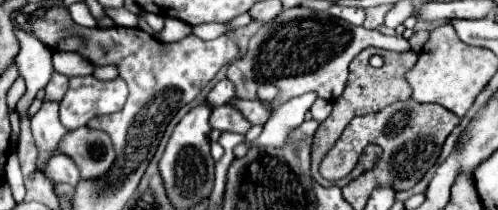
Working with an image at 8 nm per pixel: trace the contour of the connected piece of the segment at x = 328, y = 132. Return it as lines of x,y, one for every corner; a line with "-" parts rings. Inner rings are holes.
368,47
364,49
360,55
354,57
354,61
350,63
350,77
348,77
348,83
346,83
346,89
342,93
342,97
338,97
338,101
334,101
334,109
330,113
330,117
320,123
316,135
314,135
314,143
312,143
312,177
316,179
316,183
320,183
322,187
344,187
346,183
352,181
352,177
344,177
344,179
338,179
338,181
328,181
324,179
320,173
318,173
318,165
320,161
324,159
324,155
332,149
332,145
336,143
336,139
342,135
344,127
348,125
350,119
358,115
366,115
366,113
374,113
374,111
380,111
396,101
406,101
412,97
412,89
410,85
406,83
404,79
404,73
406,69
412,69
414,63
418,59
418,53
416,51
408,51
408,53
392,53
392,51
384,51
384,49
376,49
376,47
-
372,55
380,55
384,59
384,65
382,67
372,67
370,65
370,57

